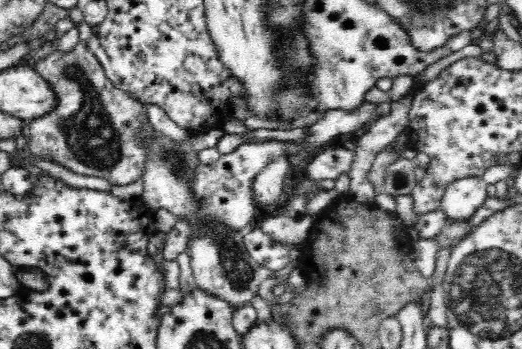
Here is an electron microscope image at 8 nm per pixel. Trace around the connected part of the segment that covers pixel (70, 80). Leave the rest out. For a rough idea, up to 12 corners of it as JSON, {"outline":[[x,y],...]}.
{"outline":[[80,40],[37,61],[29,151],[127,185],[158,141]]}

